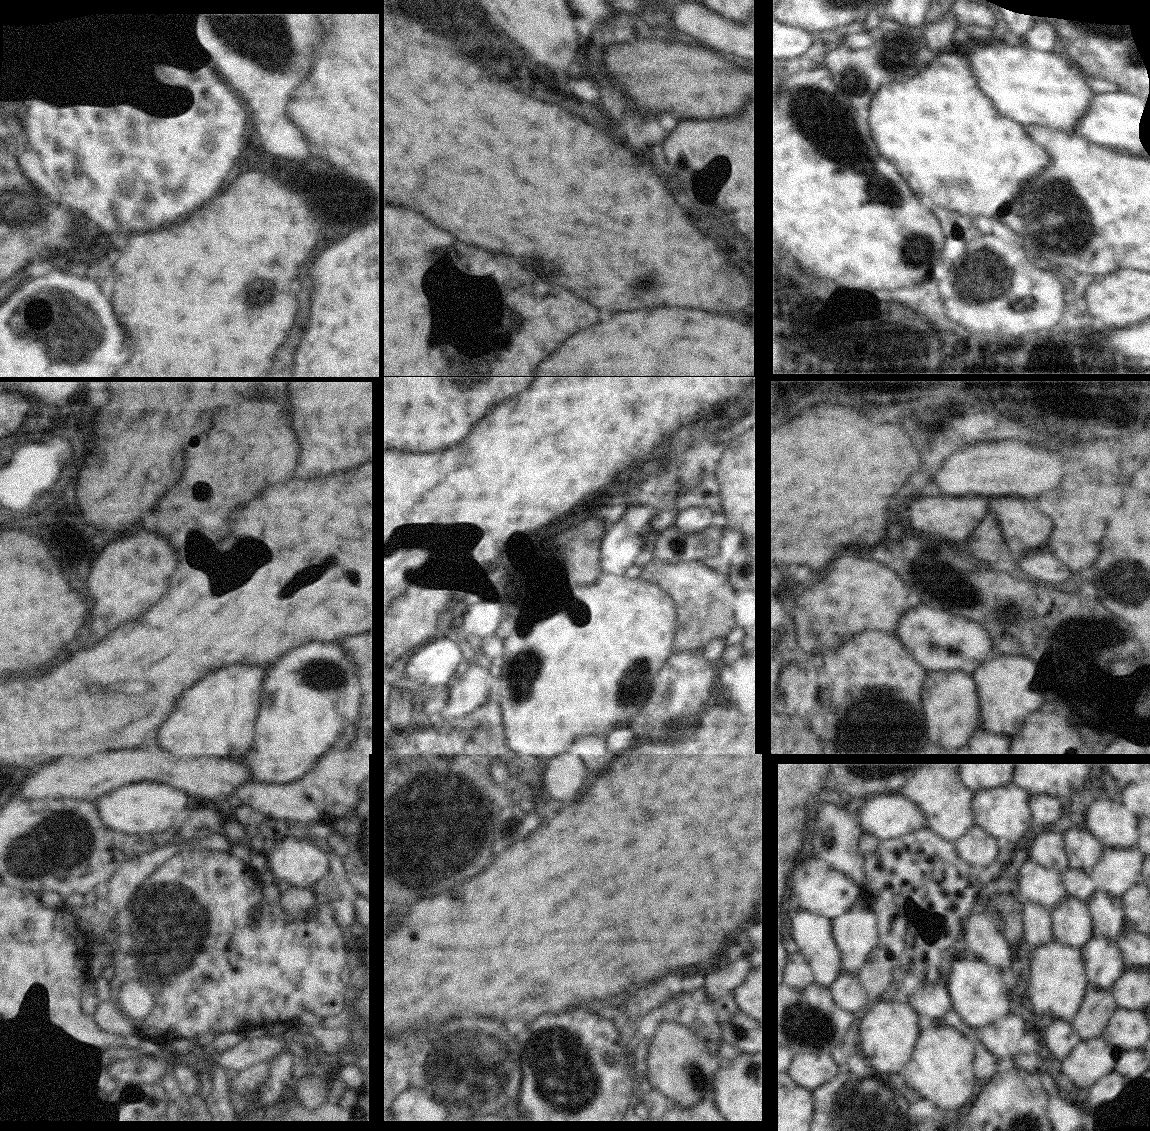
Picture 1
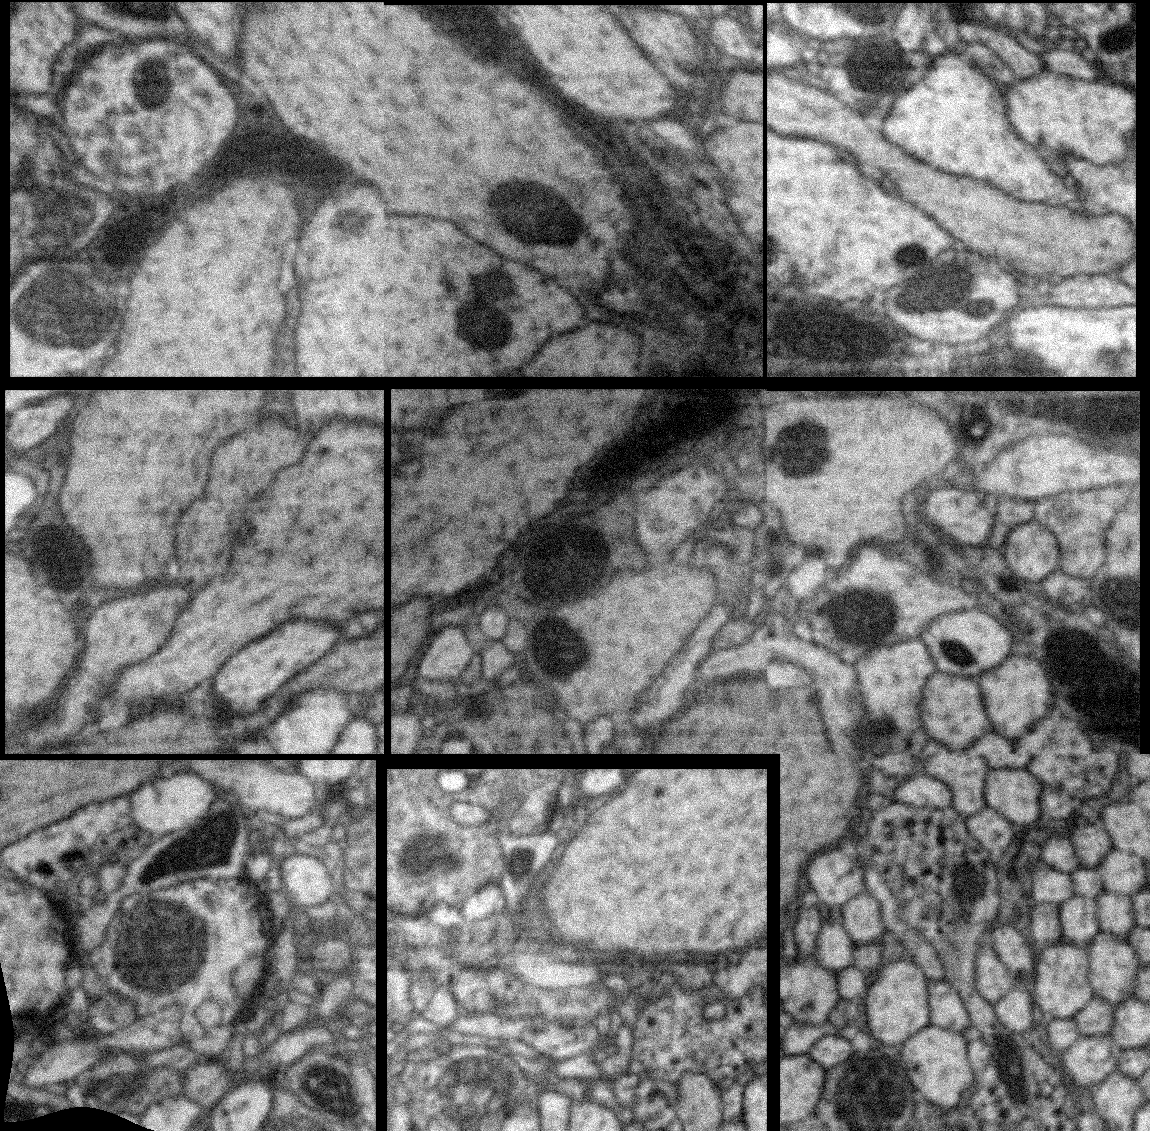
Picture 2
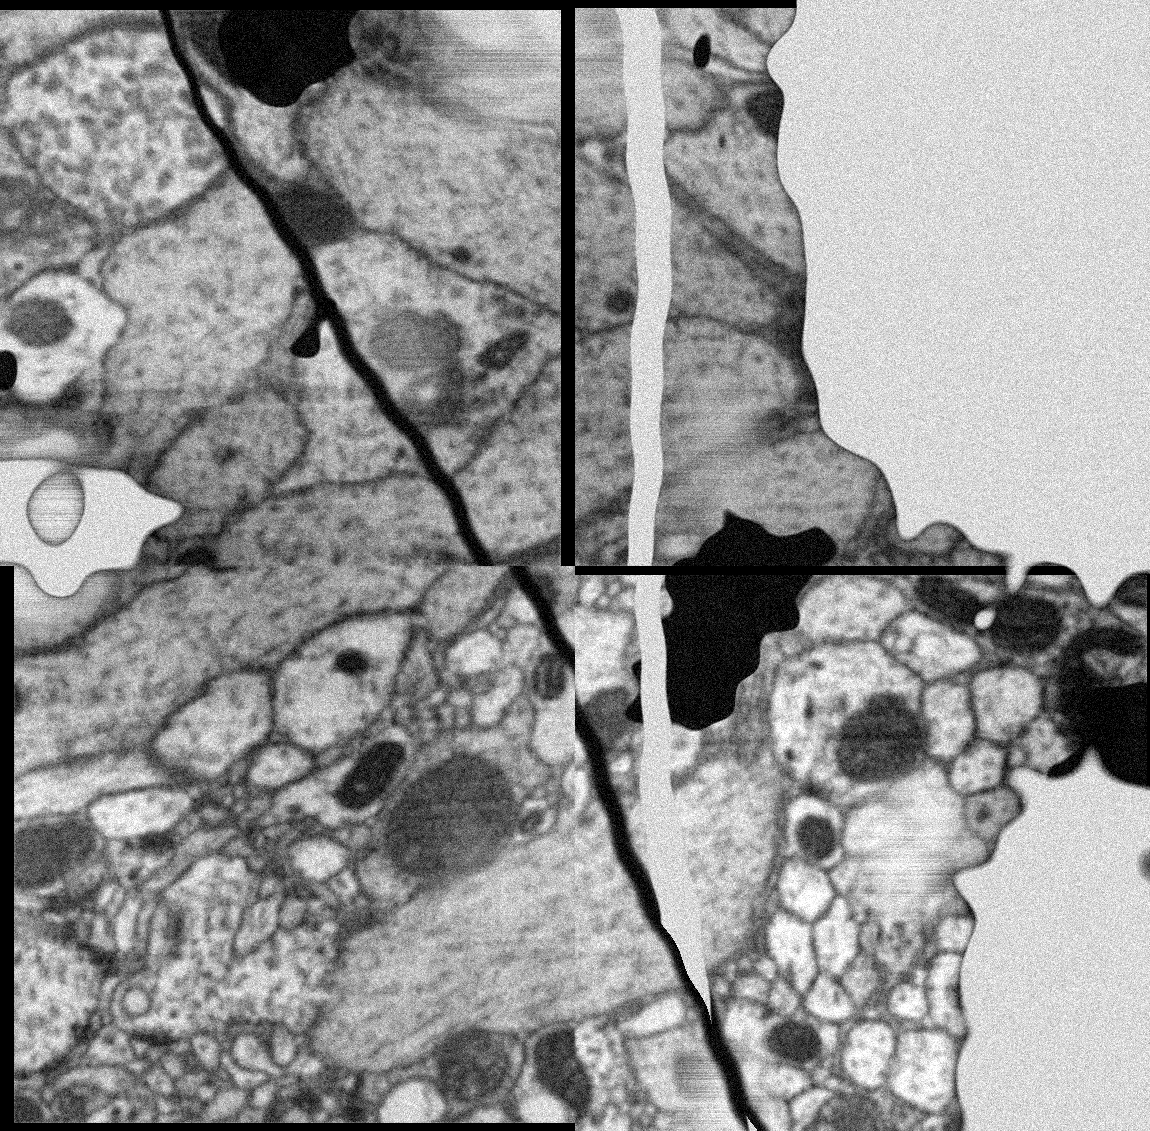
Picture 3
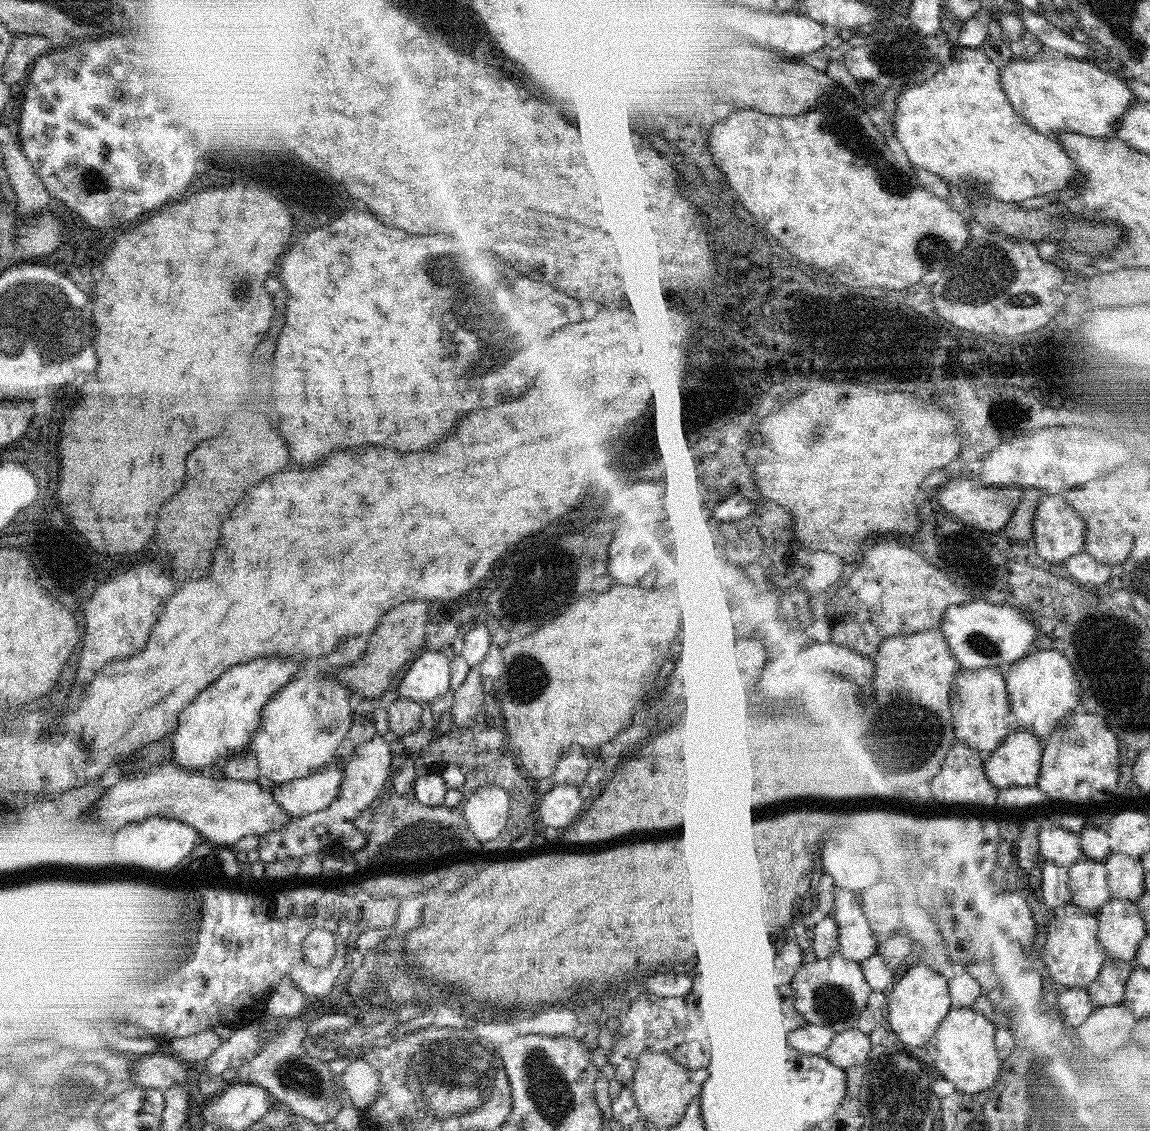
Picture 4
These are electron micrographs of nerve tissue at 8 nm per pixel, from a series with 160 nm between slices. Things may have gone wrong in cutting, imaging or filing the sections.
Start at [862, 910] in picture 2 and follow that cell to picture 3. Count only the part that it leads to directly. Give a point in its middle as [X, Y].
[836, 936]

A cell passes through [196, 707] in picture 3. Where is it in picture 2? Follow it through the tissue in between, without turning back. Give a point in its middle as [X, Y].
[258, 671]

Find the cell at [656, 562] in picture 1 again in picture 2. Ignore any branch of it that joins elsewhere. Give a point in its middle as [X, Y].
[733, 580]

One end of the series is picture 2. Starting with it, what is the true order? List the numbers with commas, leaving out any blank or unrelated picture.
2, 4, 1, 3

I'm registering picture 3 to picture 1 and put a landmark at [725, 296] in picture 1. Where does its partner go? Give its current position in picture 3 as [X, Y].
[730, 308]

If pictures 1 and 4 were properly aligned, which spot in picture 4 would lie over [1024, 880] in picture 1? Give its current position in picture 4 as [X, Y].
[1038, 833]

